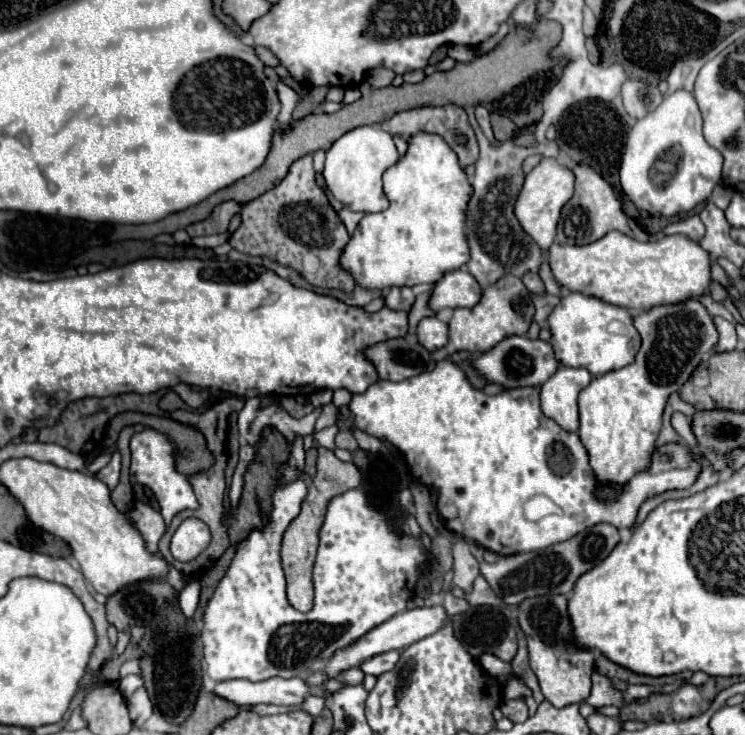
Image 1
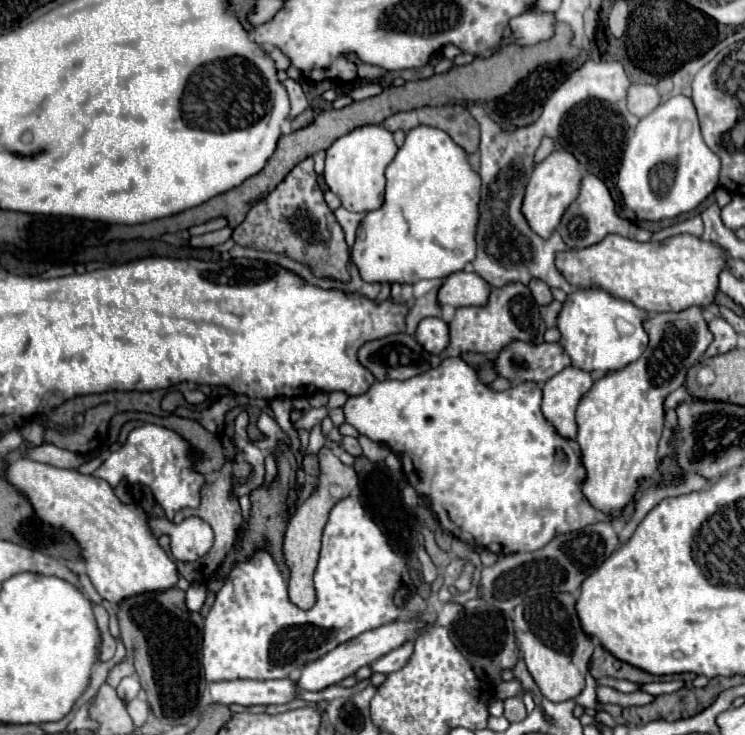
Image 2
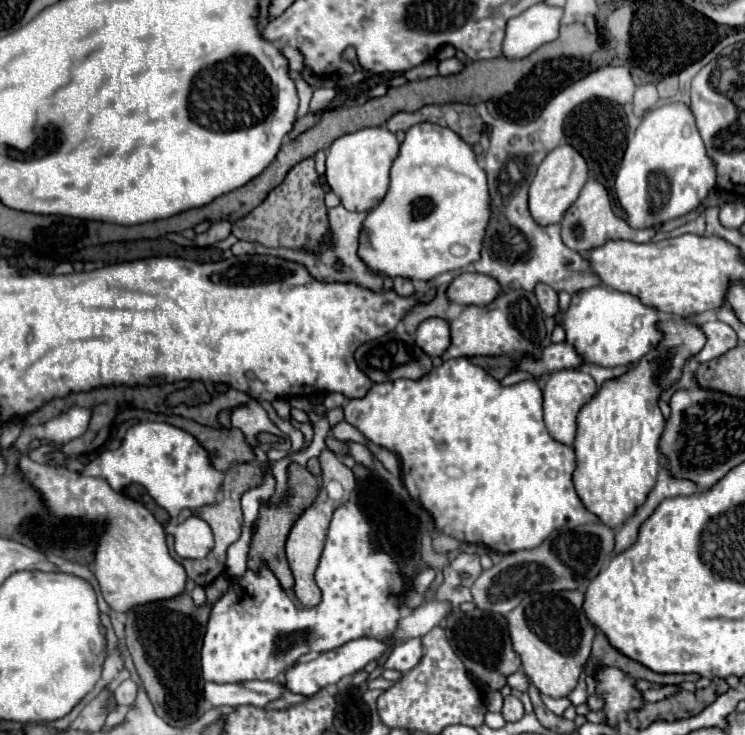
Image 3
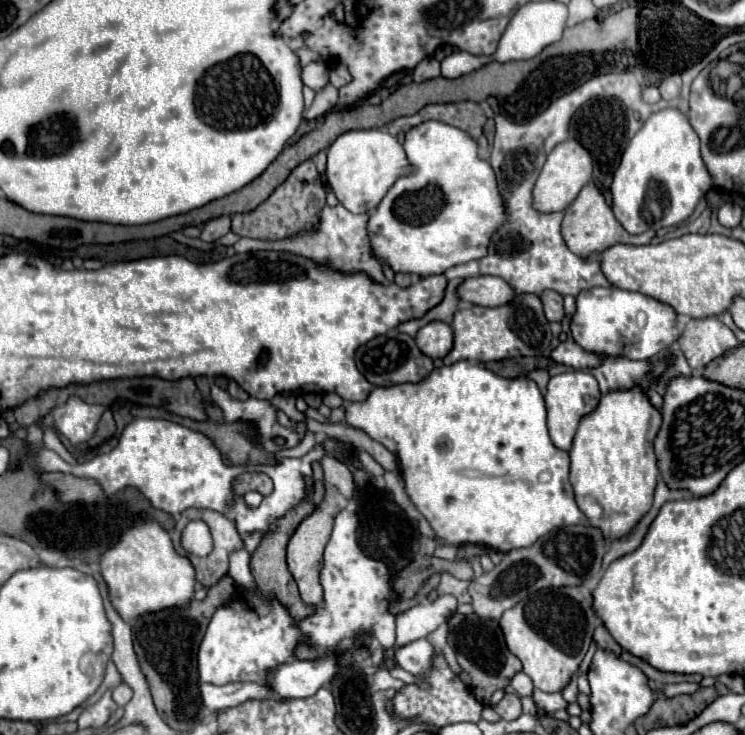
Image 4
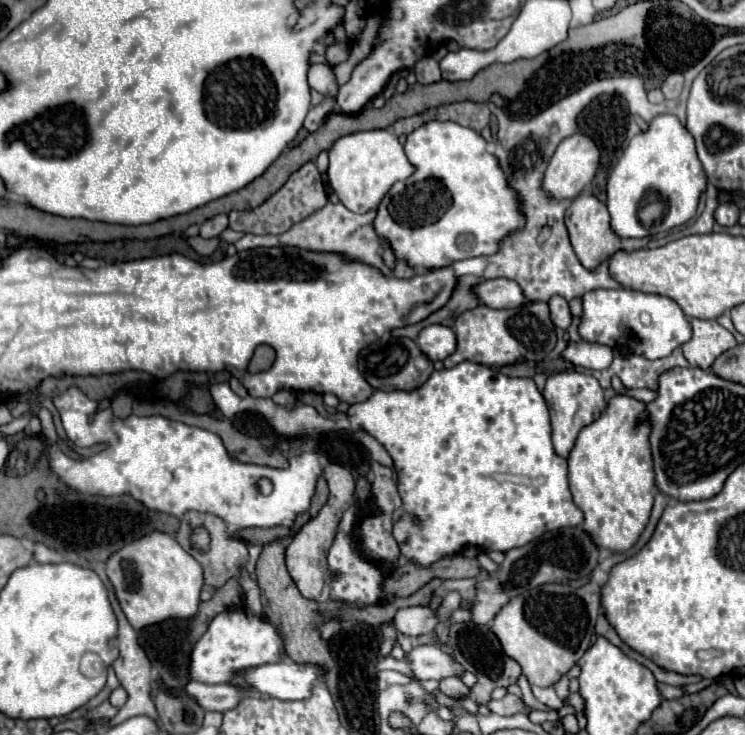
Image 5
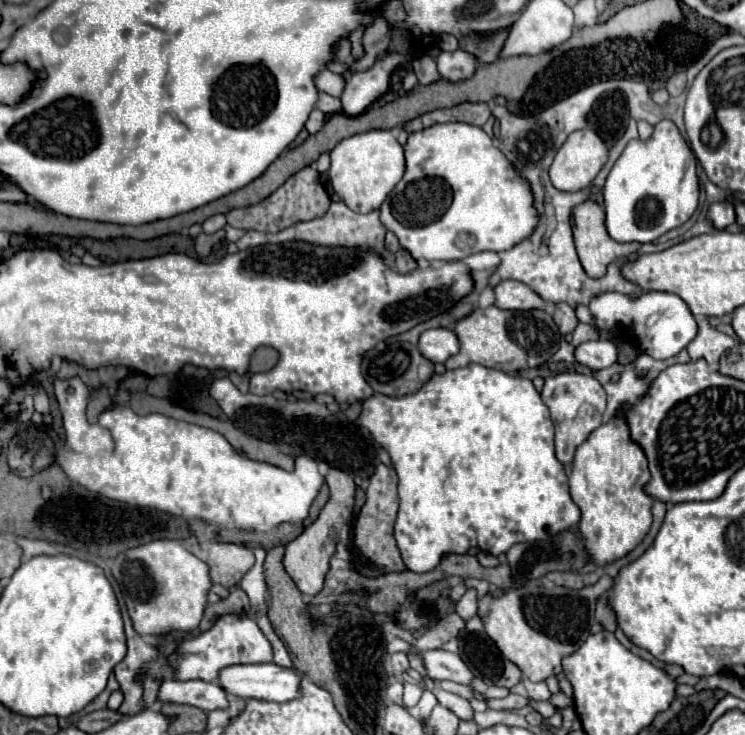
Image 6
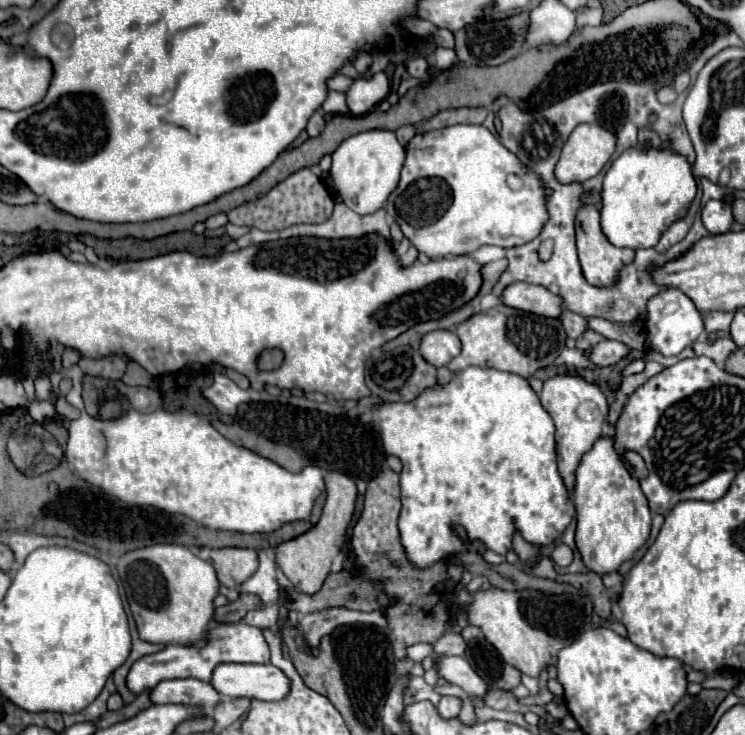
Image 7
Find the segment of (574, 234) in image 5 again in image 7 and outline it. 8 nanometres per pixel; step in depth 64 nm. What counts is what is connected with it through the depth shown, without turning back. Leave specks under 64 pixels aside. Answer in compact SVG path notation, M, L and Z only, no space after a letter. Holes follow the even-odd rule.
M582 206L578 210L578 226L576 226L576 244L578 256L582 264L584 278L594 286L610 286L614 284L616 270L624 262L634 260L632 248L616 248L608 244L600 228L600 212L594 206Z

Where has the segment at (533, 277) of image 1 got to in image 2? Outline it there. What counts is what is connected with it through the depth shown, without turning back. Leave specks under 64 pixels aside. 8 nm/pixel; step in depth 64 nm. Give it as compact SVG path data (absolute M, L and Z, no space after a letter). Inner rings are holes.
M530 280L528 282L528 288L530 288L530 292L532 292L532 296L534 296L534 300L538 304L548 304L552 300L552 294L550 294L548 284L544 284L542 280Z

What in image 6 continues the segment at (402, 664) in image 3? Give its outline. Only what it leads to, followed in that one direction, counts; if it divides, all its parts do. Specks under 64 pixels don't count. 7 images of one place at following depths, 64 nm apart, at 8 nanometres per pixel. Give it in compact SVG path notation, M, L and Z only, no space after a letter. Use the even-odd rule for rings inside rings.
M426 650L426 652L418 652L418 656L422 658L422 664L426 668L424 676L432 678L434 682L454 680L460 684L470 684L474 678L458 654L446 650Z

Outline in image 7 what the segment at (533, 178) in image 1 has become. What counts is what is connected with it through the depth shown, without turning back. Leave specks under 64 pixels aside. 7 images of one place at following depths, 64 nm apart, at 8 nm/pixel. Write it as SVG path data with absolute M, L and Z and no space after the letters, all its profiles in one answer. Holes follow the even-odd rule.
M580 124L570 134L556 162L556 178L560 184L586 182L596 176L614 154L616 134L598 124Z

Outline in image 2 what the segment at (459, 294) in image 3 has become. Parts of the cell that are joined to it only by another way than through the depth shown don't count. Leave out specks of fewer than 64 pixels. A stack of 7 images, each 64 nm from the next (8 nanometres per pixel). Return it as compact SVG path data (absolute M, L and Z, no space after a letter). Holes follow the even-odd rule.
M454 272L450 274L438 290L438 304L450 304L454 308L460 306L482 306L486 304L490 294L490 286L476 276L474 272Z

